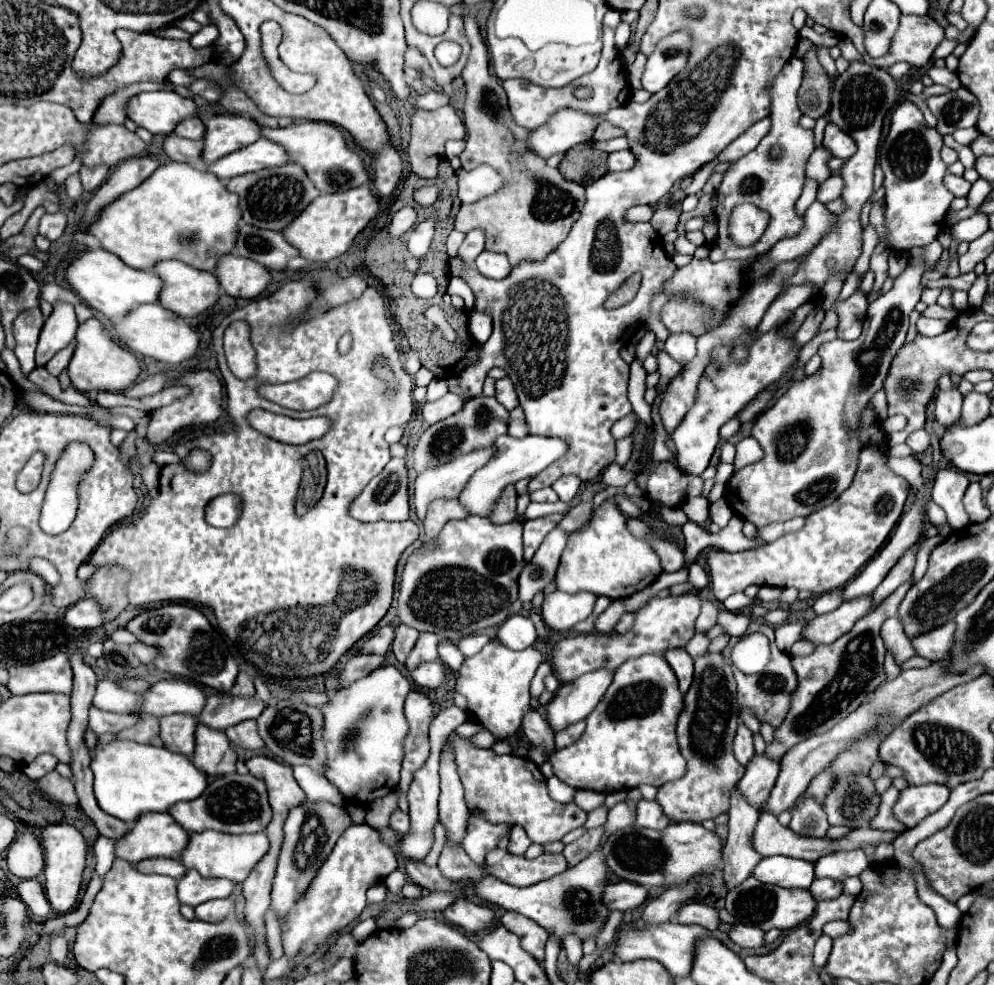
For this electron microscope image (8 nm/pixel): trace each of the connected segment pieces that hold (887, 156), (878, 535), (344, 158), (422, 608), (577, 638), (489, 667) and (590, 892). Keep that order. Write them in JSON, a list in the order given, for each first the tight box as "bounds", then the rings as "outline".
[{"bounds":[880,101,954,251],"outline":[[[910,101],[898,103],[898,107],[894,109],[890,117],[888,137],[884,139],[884,145],[880,147],[880,167],[884,171],[884,189],[886,189],[886,215],[884,215],[886,217],[886,243],[894,251],[910,251],[914,247],[926,247],[944,229],[946,213],[954,195],[950,195],[950,191],[942,183],[946,165],[940,159],[940,147],[942,147],[942,135],[936,129],[926,125],[922,111]]]},{"bounds":[706,447,908,603],"outline":[[[866,447],[860,453],[852,485],[832,505],[808,515],[806,525],[800,531],[740,553],[710,549],[706,553],[706,565],[708,575],[712,577],[714,597],[722,603],[726,597],[744,591],[748,585],[770,585],[780,589],[794,587],[806,589],[814,595],[844,587],[886,541],[888,533],[900,519],[908,489],[908,481],[888,469],[888,457]]]},{"bounds":[262,121,370,193],"outline":[[[302,121],[292,127],[280,127],[280,129],[262,127],[262,137],[270,139],[274,143],[282,143],[282,147],[288,151],[288,157],[294,163],[304,167],[304,171],[312,179],[314,187],[322,193],[348,191],[352,187],[358,187],[358,185],[370,181],[360,155],[348,149],[346,139],[334,125],[318,123],[318,121]]]},{"bounds":[398,515,524,641],"outline":[[[470,515],[466,519],[450,519],[438,537],[432,539],[432,549],[426,553],[414,549],[408,557],[402,575],[402,587],[398,597],[398,617],[404,625],[418,629],[420,633],[436,633],[448,641],[460,641],[474,631],[496,627],[510,615],[510,605],[518,599],[518,575],[524,567],[522,549],[522,525],[512,521],[494,525],[486,517]]]},{"bounds":[552,589,702,683],"outline":[[[694,589],[690,593],[678,595],[678,597],[666,597],[666,599],[652,599],[646,603],[638,613],[634,627],[626,633],[620,635],[616,631],[612,633],[590,633],[590,635],[574,635],[574,637],[564,637],[552,647],[552,663],[554,663],[554,673],[558,679],[570,683],[578,679],[580,675],[594,671],[598,667],[606,669],[616,669],[630,657],[640,657],[642,653],[662,653],[666,649],[674,647],[684,647],[692,637],[694,637],[694,621],[700,615],[702,599],[700,593]]]},{"bounds":[456,639,544,739],"outline":[[[494,639],[478,655],[464,659],[456,677],[456,691],[468,699],[468,711],[480,721],[480,725],[484,725],[496,739],[506,739],[520,729],[522,717],[530,711],[528,689],[542,661],[544,657],[534,647],[512,651]]]},{"bounds":[476,847,608,939],"outline":[[[598,847],[590,857],[574,865],[572,869],[552,877],[550,881],[542,881],[542,885],[532,887],[512,887],[496,877],[486,875],[484,879],[476,881],[476,895],[490,905],[504,907],[506,911],[522,913],[542,925],[548,933],[558,935],[560,939],[566,933],[576,933],[580,939],[594,937],[598,929],[604,925],[608,909],[602,903],[602,887],[608,883],[608,867],[602,855],[602,847]]]}]

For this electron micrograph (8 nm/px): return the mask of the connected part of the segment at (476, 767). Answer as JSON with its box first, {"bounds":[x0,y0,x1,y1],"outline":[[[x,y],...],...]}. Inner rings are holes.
{"bounds":[450,735,586,843],"outline":[[[460,735],[450,737],[454,749],[454,761],[464,785],[466,805],[472,815],[480,815],[490,823],[514,823],[526,829],[534,843],[560,841],[566,833],[586,823],[586,811],[574,803],[558,803],[550,799],[544,775],[538,765],[526,757],[516,755],[496,755],[492,749],[474,747],[470,739]]]}

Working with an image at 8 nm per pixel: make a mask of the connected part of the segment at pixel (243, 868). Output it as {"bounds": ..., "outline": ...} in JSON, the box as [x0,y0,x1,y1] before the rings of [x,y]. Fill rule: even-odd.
{"bounds":[180,831,270,883],"outline":[[[218,831],[192,833],[192,839],[188,841],[184,855],[180,855],[180,863],[186,869],[196,869],[204,877],[230,879],[234,883],[242,883],[254,869],[254,865],[266,855],[268,847],[270,843],[264,833],[252,833],[252,835],[226,835]]]}

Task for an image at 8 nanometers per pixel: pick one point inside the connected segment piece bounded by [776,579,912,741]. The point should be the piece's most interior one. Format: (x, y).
(832, 682)

